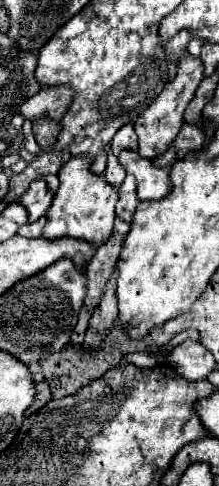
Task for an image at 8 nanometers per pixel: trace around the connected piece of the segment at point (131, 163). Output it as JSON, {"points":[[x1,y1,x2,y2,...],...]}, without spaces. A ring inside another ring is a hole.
{"points":[[125,149,119,155,119,163,125,171,137,177,137,195,141,201,145,199,163,199,171,191,169,171,171,167,155,167,149,159,137,155,137,151]]}

